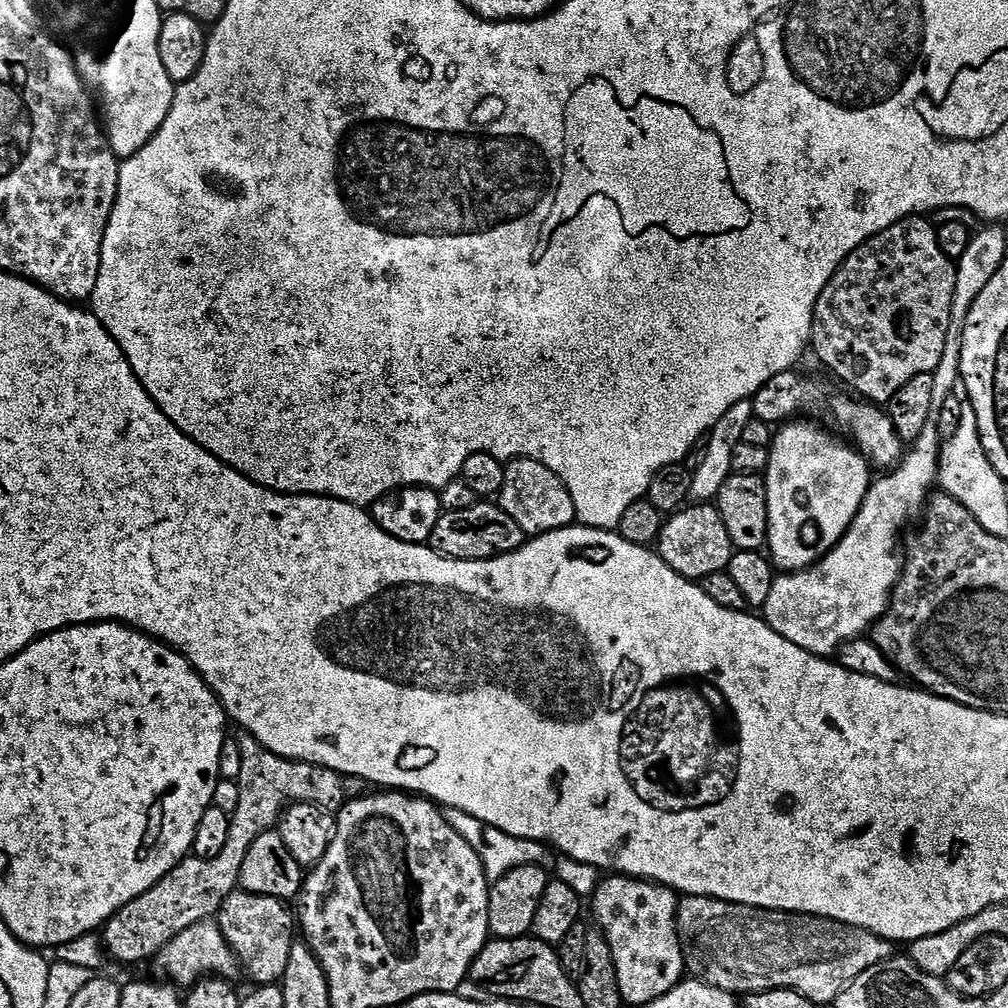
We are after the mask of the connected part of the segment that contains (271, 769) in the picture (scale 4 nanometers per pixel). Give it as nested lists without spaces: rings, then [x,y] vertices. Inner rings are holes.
[[[247,734],[241,735],[239,742],[242,770],[238,781],[238,810],[230,814],[230,838],[222,854],[209,860],[181,860],[153,888],[146,890],[146,894],[134,898],[108,919],[102,929],[102,943],[107,955],[111,959],[113,956],[118,963],[134,964],[152,954],[154,956],[167,948],[171,940],[178,938],[178,934],[196,924],[211,921],[219,913],[222,902],[226,902],[230,893],[237,891],[246,850],[250,850],[254,838],[277,827],[287,805],[293,802],[314,804],[321,810],[327,810],[331,804],[341,803],[345,781],[339,772],[301,760],[282,758]]]

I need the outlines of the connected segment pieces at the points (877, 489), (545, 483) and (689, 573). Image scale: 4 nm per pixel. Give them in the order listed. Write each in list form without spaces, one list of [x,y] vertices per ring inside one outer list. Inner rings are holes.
[[[930,422],[926,430],[922,430],[922,434],[914,441],[913,448],[916,449],[913,452],[911,449],[903,457],[899,467],[891,474],[881,475],[884,476],[881,480],[871,481],[866,498],[854,522],[848,527],[848,533],[812,567],[777,575],[774,586],[770,586],[770,598],[766,598],[762,609],[764,623],[770,625],[782,638],[794,642],[794,646],[821,658],[831,657],[849,640],[861,639],[888,609],[892,591],[900,581],[902,556],[901,553],[900,556],[896,553],[896,539],[916,515],[917,519],[925,511],[930,493],[940,474],[941,447],[942,439],[937,425]]]
[[[525,456],[521,460],[507,461],[503,467],[504,481],[498,495],[498,506],[503,512],[510,514],[510,518],[514,518],[518,526],[522,526],[525,537],[545,536],[548,532],[557,532],[559,528],[577,523],[574,498],[570,498],[562,478],[558,478],[554,470]]]
[[[715,503],[694,504],[671,513],[663,521],[658,537],[658,554],[666,562],[666,566],[670,566],[670,570],[674,570],[679,576],[693,582],[702,582],[710,574],[728,570],[734,549]]]

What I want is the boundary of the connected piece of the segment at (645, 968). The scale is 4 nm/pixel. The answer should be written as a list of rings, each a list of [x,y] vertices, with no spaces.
[[[608,874],[605,876],[608,877],[597,886],[596,893],[592,896],[592,912],[596,915],[595,927],[606,938],[606,942],[610,946],[610,954],[614,956],[614,970],[618,970],[618,986],[625,1005],[640,1004],[640,1006],[647,1006],[650,1002],[662,998],[671,988],[675,988],[677,984],[681,983],[686,976],[686,973],[684,973],[684,951],[686,951],[686,945],[680,938],[680,927],[676,925],[676,915],[680,909],[681,897],[664,884],[655,884],[653,880],[642,880],[638,876],[622,876],[619,874]]]

